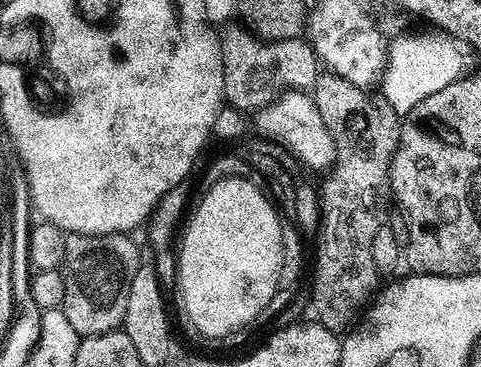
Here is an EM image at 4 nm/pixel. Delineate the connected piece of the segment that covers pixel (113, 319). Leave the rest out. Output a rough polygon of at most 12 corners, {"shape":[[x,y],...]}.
{"shape":[[127,232],[66,235],[62,305],[81,338],[124,323]]}

